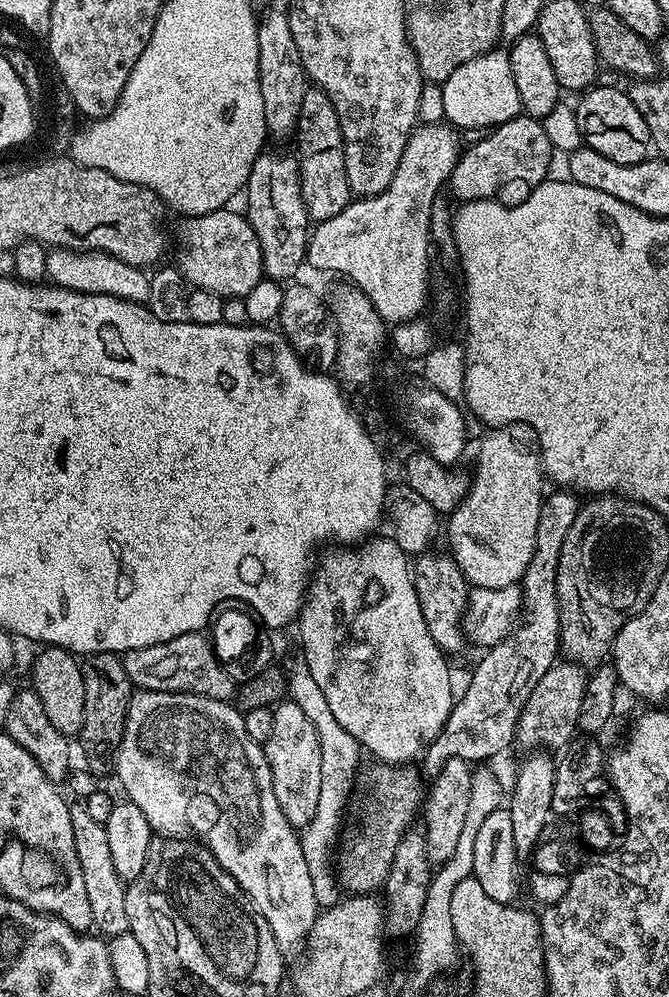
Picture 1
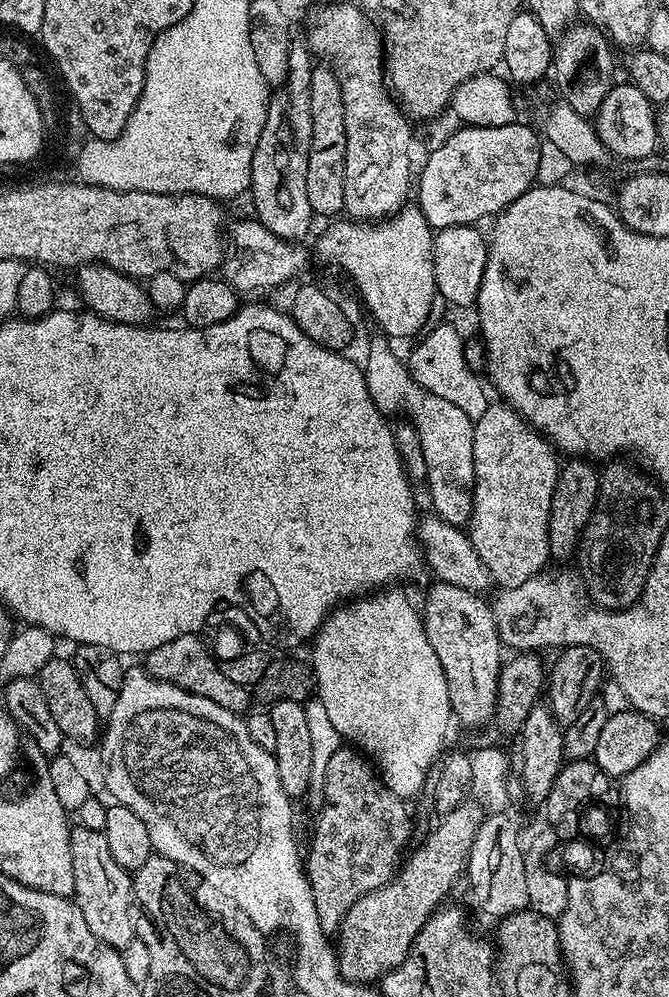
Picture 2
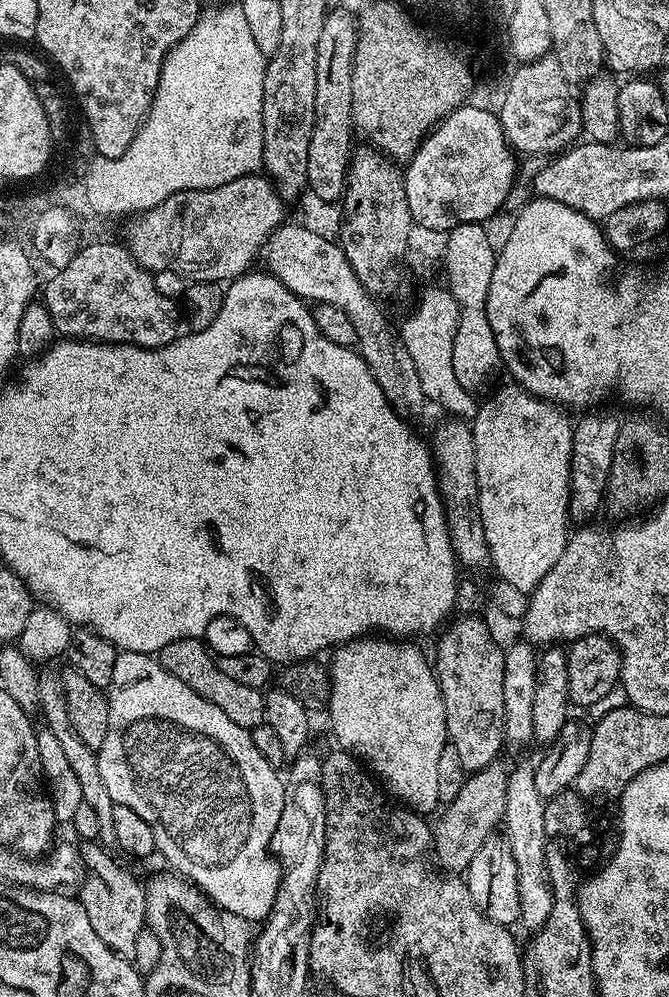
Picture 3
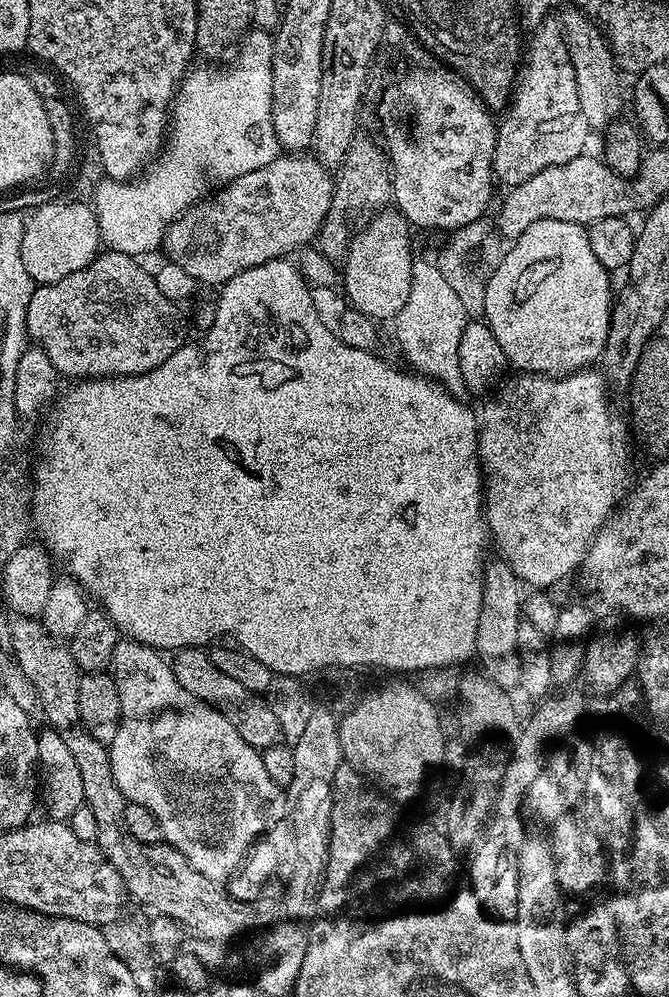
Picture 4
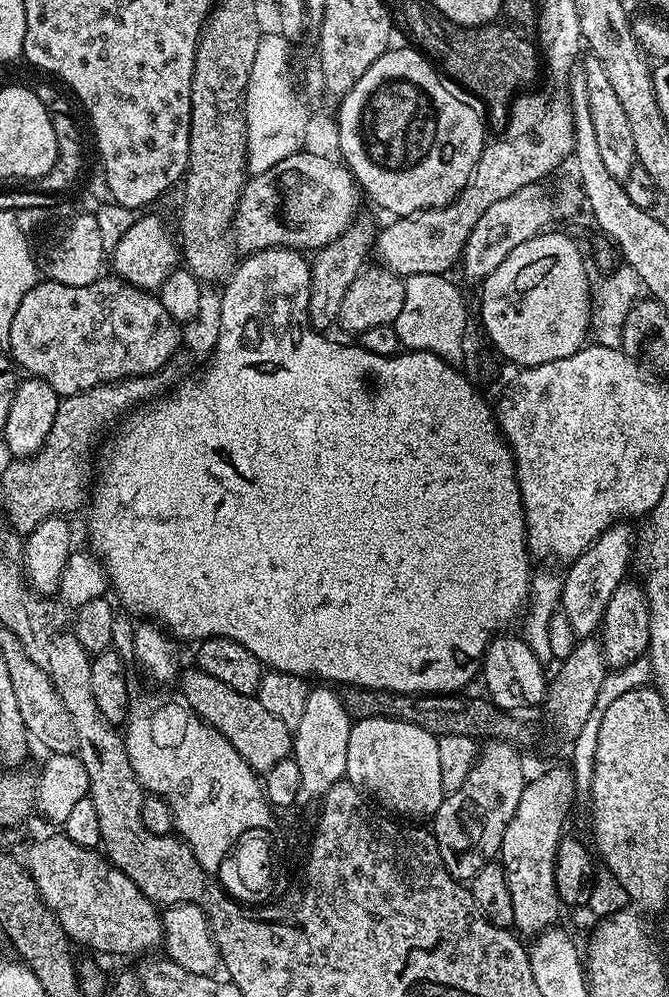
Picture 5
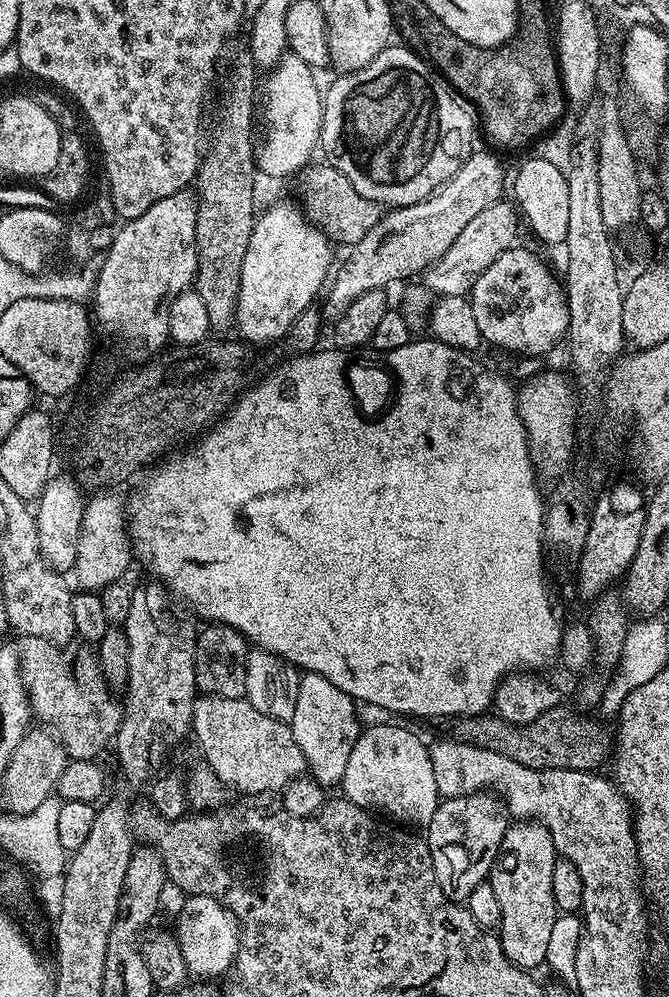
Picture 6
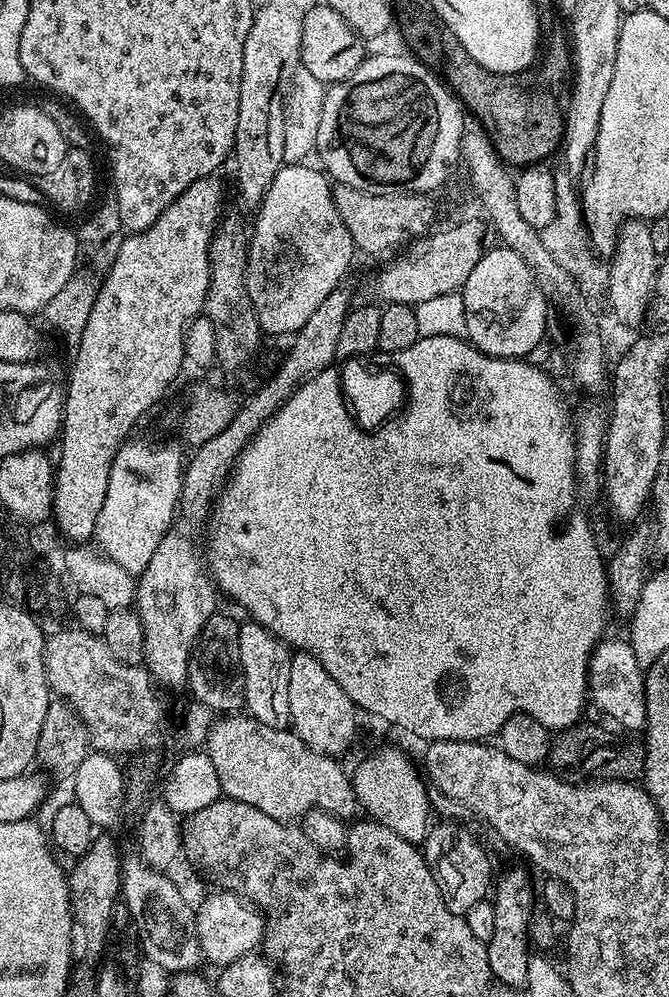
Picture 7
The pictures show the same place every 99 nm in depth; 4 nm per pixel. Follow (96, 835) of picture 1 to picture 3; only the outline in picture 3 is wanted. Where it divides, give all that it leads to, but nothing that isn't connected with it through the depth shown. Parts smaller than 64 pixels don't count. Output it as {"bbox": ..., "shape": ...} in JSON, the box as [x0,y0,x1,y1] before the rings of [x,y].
{"bbox":[78,842,146,958],"shape":[[[88,842],[83,845],[84,879],[78,889],[78,899],[94,926],[94,934],[119,956],[131,958],[138,943],[138,934],[146,927],[145,885],[127,872],[106,849],[103,843]]]}

